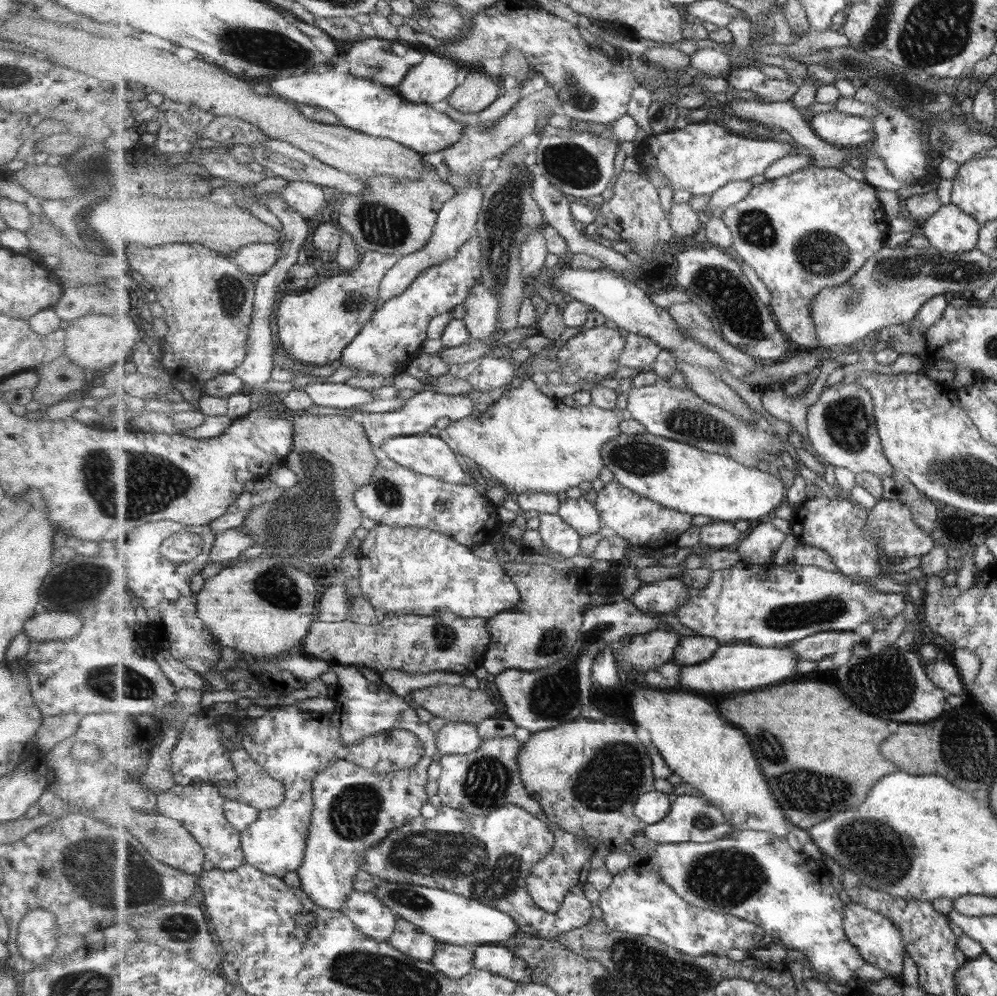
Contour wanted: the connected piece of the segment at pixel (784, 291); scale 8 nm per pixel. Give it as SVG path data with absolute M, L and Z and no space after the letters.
M809 165L789 175L767 179L723 214L723 220L734 234L734 250L739 259L752 267L758 278L772 292L770 308L780 330L794 346L822 351L812 317L812 302L823 289L844 285L860 268L884 248L890 232L889 218L877 198L877 188L866 181L855 180L837 167Z

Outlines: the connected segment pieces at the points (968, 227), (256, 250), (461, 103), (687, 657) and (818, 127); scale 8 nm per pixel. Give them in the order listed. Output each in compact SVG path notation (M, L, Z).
M950 202L926 219L920 232L929 239L932 248L942 253L963 254L976 248L981 227L976 218Z
M248 244L232 254L240 269L258 277L269 272L280 260L282 250L275 244Z
M487 70L467 72L461 84L447 98L446 102L463 114L483 112L499 96L505 94L508 84L493 78Z
M681 636L672 662L687 665L696 665L709 660L714 652L722 645L717 639L701 636Z
M837 110L817 113L810 123L819 137L831 144L859 146L872 142L877 136L870 118L861 118Z

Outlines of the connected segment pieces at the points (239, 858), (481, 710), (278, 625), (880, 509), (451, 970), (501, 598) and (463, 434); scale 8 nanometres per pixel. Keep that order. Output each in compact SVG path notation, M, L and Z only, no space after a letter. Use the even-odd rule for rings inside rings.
M199 781L189 786L175 784L170 789L158 794L158 813L181 822L189 833L205 849L205 856L214 867L223 871L233 871L246 862L241 844L241 833L228 822L224 812L226 798L217 785Z
M439 684L413 691L408 696L412 705L422 707L433 716L453 722L478 725L495 716L497 706L482 690L470 690L463 685Z
M258 556L240 559L224 565L219 573L206 579L196 595L196 607L198 615L222 646L234 648L240 654L247 652L255 658L277 658L296 652L296 646L310 633L312 624L317 620L317 584L307 572L289 566L281 558Z
M880 499L869 511L864 530L872 536L878 536L879 550L883 550L883 554L889 558L924 557L937 547L935 536L917 524L910 506L898 500Z
M441 943L432 958L433 966L451 978L463 978L474 970L475 948Z
M376 524L362 540L359 555L359 580L371 604L385 614L404 613L418 616L435 616L452 613L462 618L493 619L497 614L517 610L521 593L503 563L494 559L479 558L471 548L449 535L417 527L393 527Z
M531 376L524 378L520 387L505 391L501 398L489 406L479 417L467 417L463 420L449 421L449 425L440 431L440 437L456 450L456 453L470 458L479 466L478 473L489 481L495 480L506 486L509 493L551 492L562 496L566 490L579 486L583 482L593 482L601 476L605 468L602 450L604 446L622 433L621 423L631 419L627 410L604 410L594 406L573 408L556 398L543 394Z

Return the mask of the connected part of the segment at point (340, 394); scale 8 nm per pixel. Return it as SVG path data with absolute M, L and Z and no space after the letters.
M307 383L302 388L313 398L316 406L329 407L333 409L355 409L357 406L367 404L377 400L377 397L371 393L371 390L363 388L353 388L345 383Z

